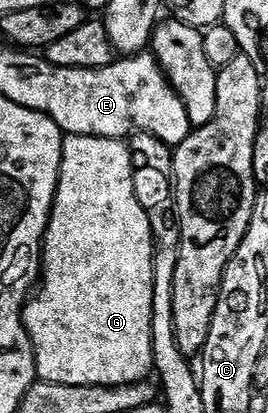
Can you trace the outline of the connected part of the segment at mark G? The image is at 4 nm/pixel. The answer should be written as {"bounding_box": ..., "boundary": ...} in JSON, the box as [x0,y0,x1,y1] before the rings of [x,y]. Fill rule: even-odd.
{"bounding_box":[24,134,153,386],"boundary":[[[64,134],[64,143],[60,149],[60,157],[62,165],[60,168],[60,178],[56,181],[56,194],[52,198],[53,210],[48,214],[48,227],[44,230],[44,241],[42,243],[42,269],[39,276],[38,285],[35,287],[34,293],[25,301],[24,304],[24,327],[28,333],[28,339],[32,345],[33,362],[36,365],[36,376],[41,382],[57,382],[58,384],[106,384],[113,386],[114,384],[122,384],[123,382],[133,381],[134,376],[144,376],[153,369],[151,358],[150,344],[150,288],[152,287],[152,233],[150,232],[150,220],[148,213],[142,208],[142,204],[138,204],[138,200],[134,196],[134,184],[132,183],[132,161],[128,155],[127,145],[121,139],[109,138],[107,140],[94,140],[91,134]]]}

